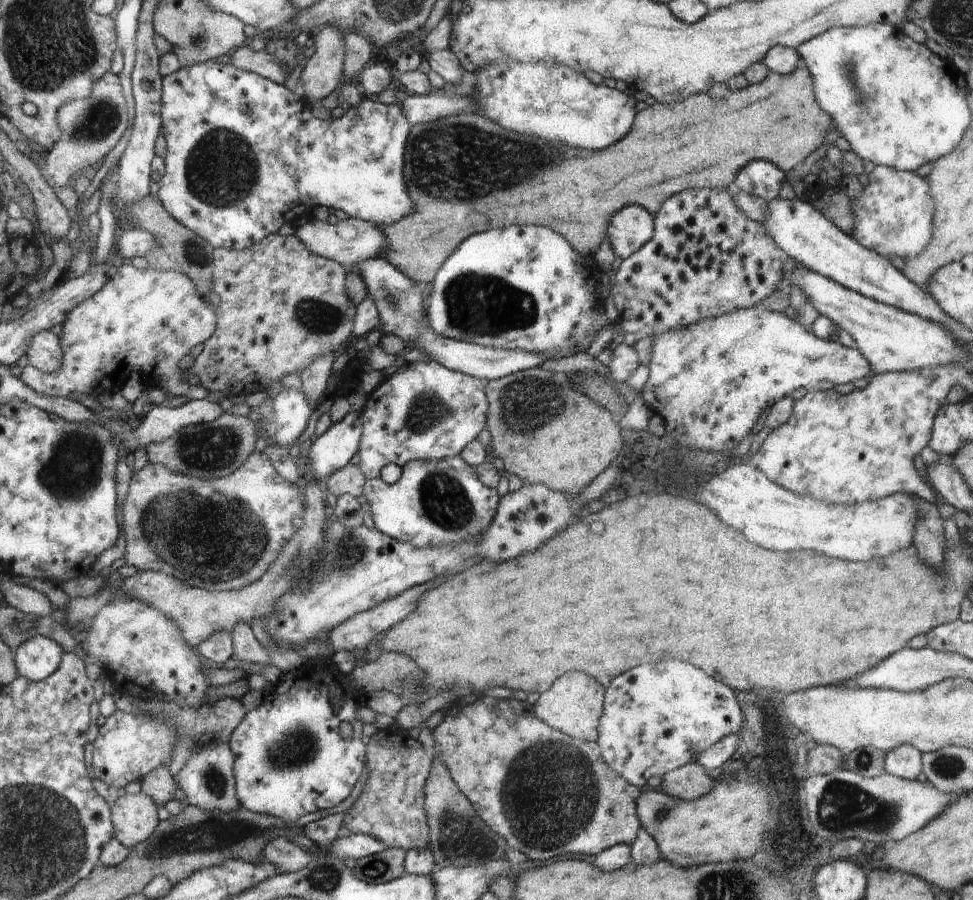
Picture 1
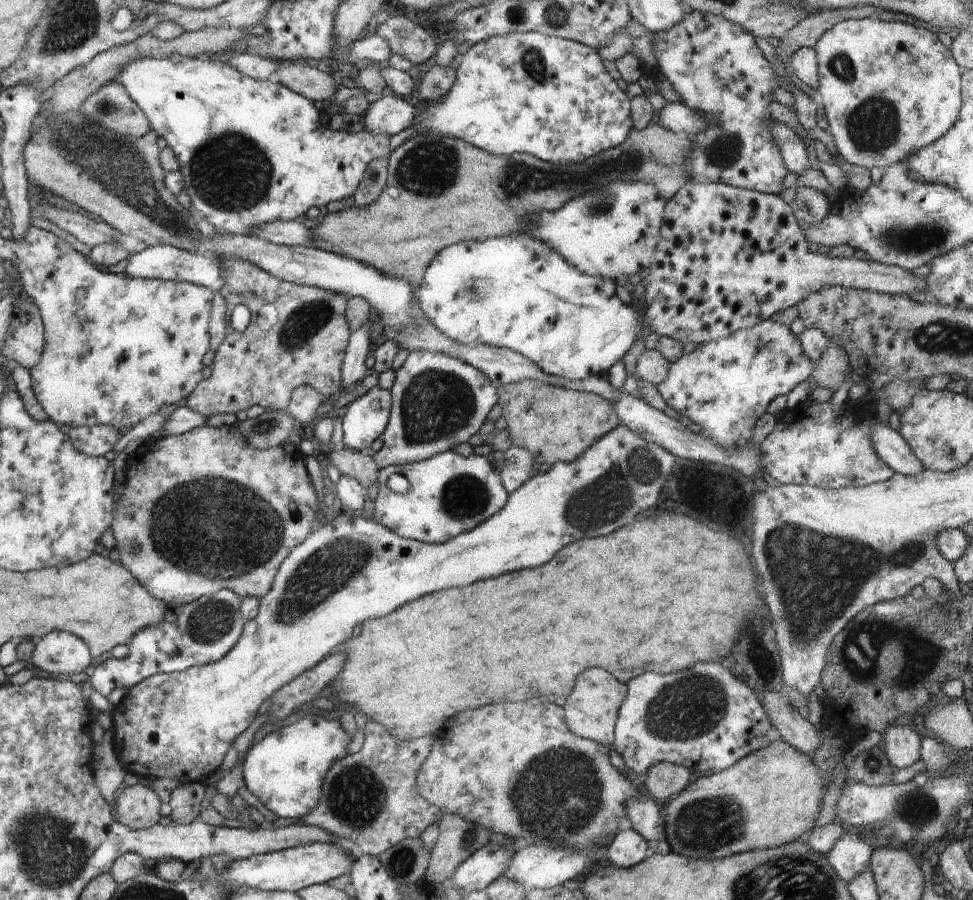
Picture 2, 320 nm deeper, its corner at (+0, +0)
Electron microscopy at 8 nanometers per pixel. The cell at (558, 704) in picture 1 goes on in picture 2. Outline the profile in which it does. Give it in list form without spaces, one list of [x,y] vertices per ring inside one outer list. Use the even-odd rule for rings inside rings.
[[[590,668],[578,676],[578,688],[574,688],[574,696],[567,696],[565,719],[570,728],[579,737],[596,741],[601,745],[612,747],[615,741],[615,722],[619,708],[625,699],[627,686],[620,684],[610,672],[600,668]]]

